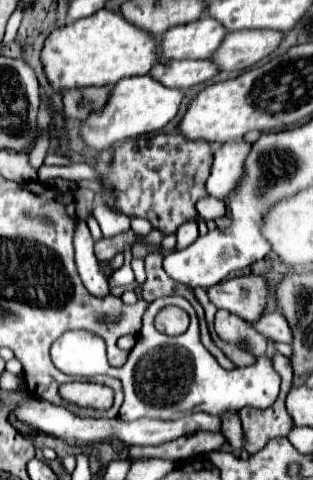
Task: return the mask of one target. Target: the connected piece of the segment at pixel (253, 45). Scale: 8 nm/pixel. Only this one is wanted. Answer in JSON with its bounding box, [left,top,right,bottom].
[211,30,283,70]

